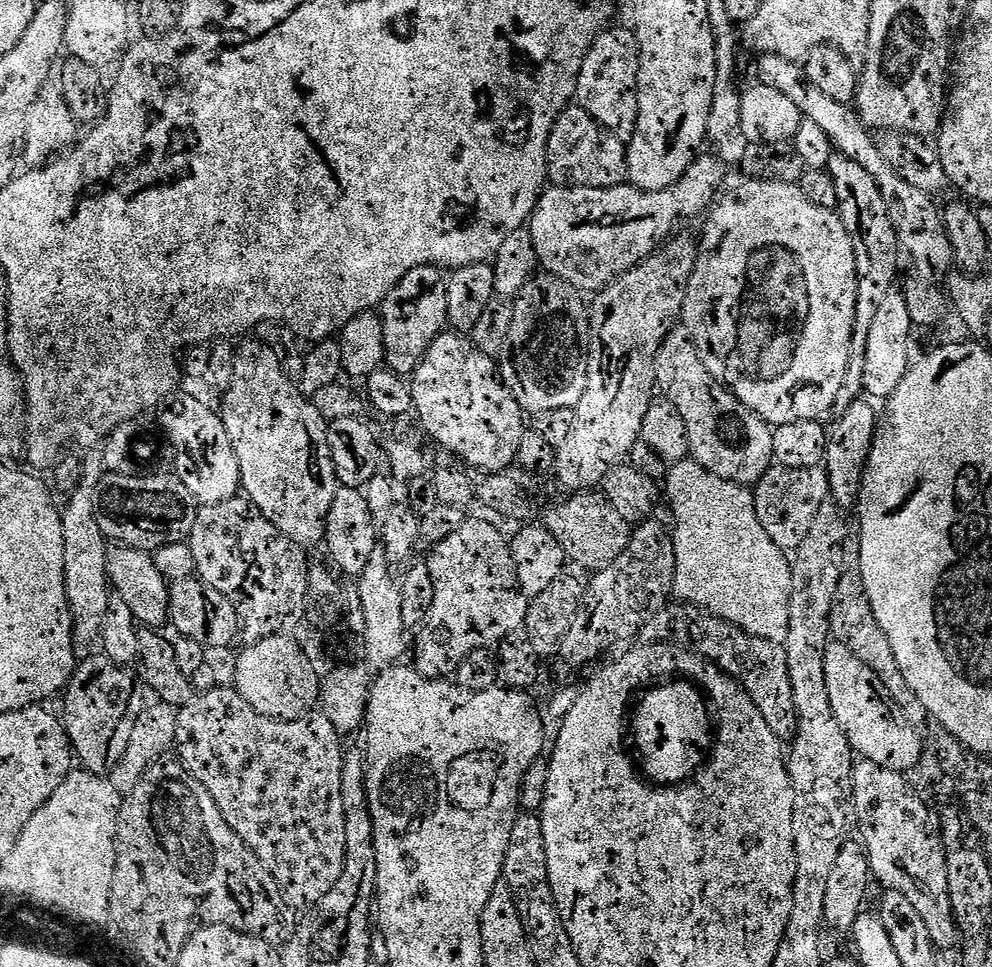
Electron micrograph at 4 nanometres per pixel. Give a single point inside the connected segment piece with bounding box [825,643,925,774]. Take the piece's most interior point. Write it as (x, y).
(877, 730)

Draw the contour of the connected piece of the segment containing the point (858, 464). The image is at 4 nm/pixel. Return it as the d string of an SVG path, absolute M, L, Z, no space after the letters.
M866 398L853 400L847 410L836 418L838 420L834 428L831 427L828 434L824 469L828 473L829 497L842 510L852 507L860 498L864 470L872 452L872 442L878 423L878 412L876 414L870 403L872 402Z

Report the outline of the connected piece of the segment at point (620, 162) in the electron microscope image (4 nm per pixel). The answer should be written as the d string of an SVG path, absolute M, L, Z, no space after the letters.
M569 106L554 122L548 143L548 178L556 186L613 188L625 183L628 150L625 141L610 134L585 108Z

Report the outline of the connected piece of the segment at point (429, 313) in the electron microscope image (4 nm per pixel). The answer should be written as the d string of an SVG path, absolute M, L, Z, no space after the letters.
M424 265L406 274L380 305L378 315L384 323L384 359L387 367L397 375L411 377L424 361L428 347L445 331L448 324L446 294L447 281L443 271L435 265Z

